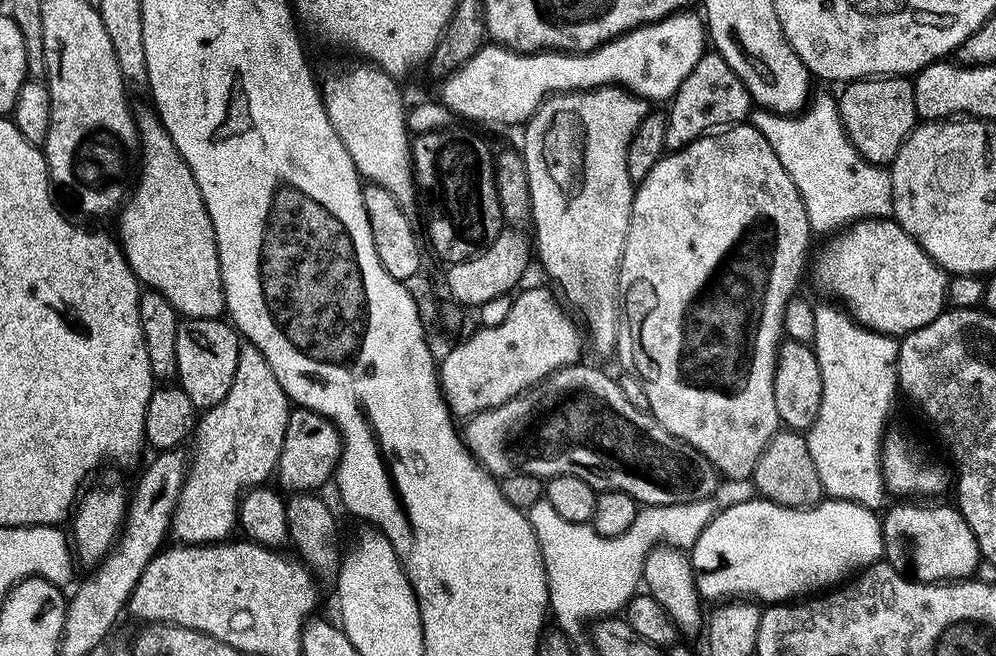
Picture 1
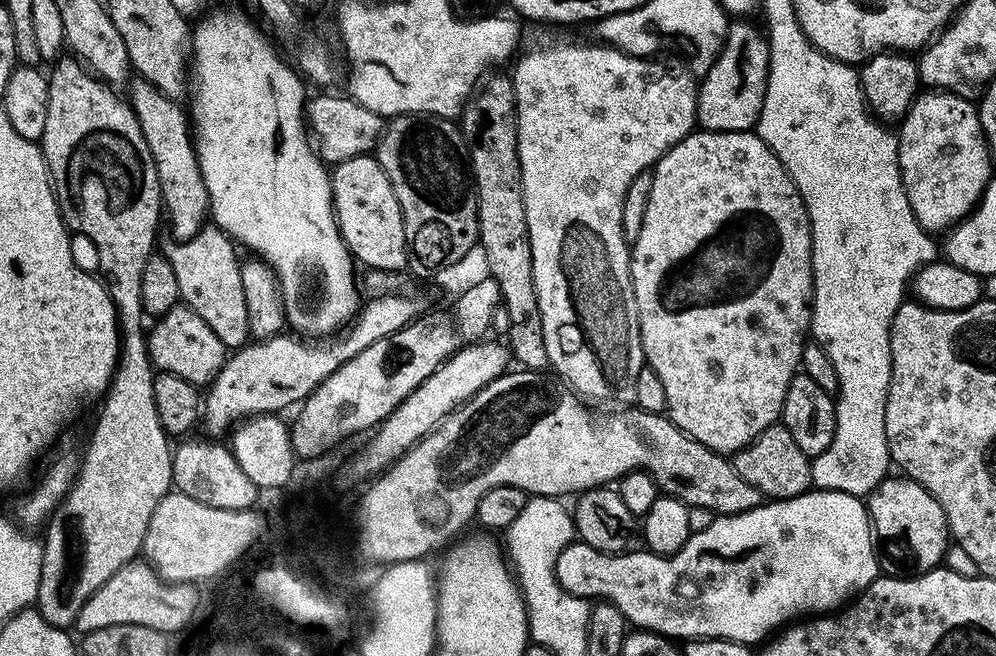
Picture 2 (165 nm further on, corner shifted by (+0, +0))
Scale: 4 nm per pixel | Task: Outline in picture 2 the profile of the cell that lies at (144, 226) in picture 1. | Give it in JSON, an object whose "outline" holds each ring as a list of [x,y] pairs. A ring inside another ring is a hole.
{"outline":[[[205,226],[198,234],[194,234],[194,238],[177,240],[169,245],[166,255],[178,277],[181,301],[193,308],[198,318],[202,318],[202,322],[206,322],[206,326],[210,326],[210,330],[218,334],[225,349],[243,348],[250,340],[246,294],[242,290],[242,260],[241,257],[236,257],[237,245],[232,237],[221,228]]]}

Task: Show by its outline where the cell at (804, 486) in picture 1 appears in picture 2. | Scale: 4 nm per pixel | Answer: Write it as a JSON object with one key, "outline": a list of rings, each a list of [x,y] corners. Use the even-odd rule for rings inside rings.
{"outline":[[[783,423],[771,424],[762,434],[758,434],[751,442],[731,457],[736,473],[750,486],[760,492],[761,497],[773,500],[785,500],[800,496],[813,487],[812,460],[794,442],[790,430],[784,428]]]}

